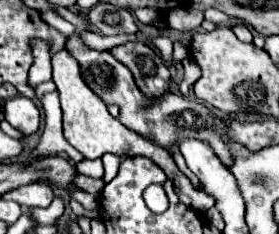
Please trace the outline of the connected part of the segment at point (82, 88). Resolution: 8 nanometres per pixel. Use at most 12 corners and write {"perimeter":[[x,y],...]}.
{"perimeter":[[63,49],[53,55],[67,141],[87,159],[143,155],[195,211],[215,201],[171,153],[113,119]]}

